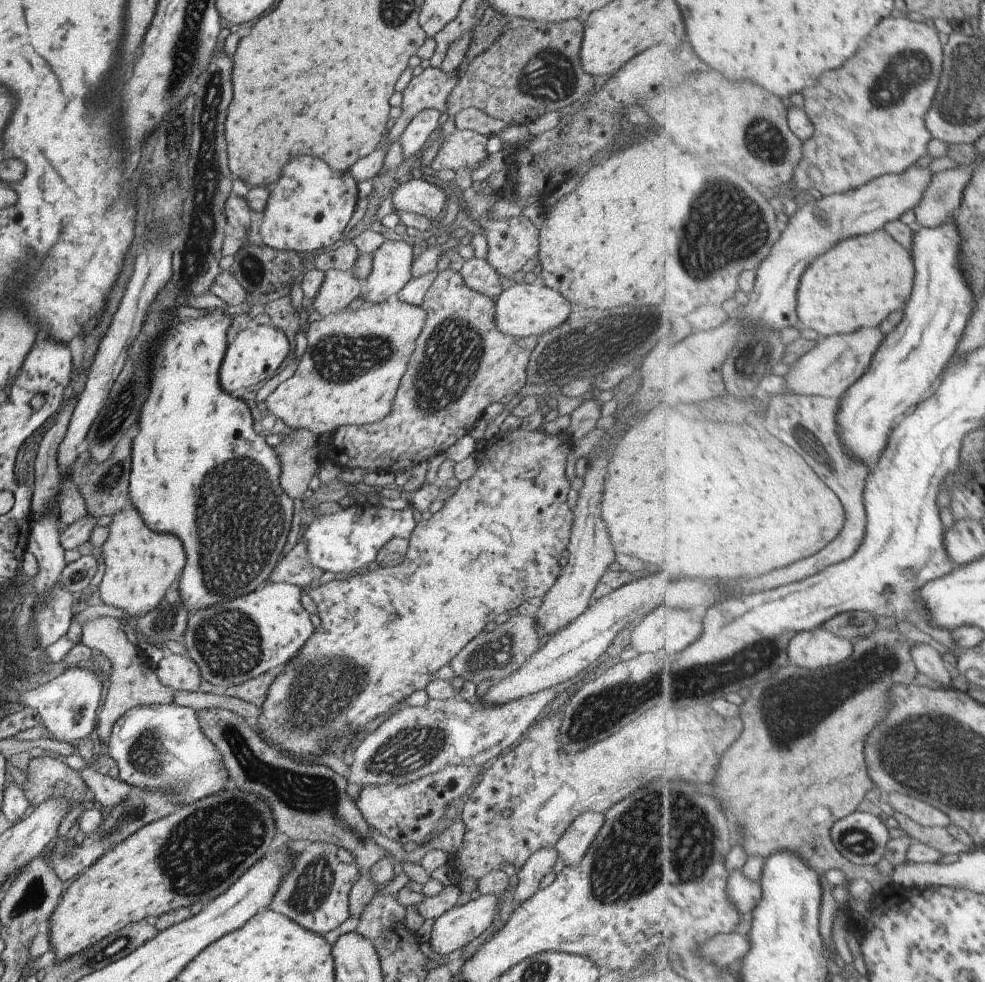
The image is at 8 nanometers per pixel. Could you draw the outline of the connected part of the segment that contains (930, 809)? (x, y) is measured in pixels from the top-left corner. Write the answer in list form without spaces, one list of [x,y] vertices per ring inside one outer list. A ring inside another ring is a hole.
[[[895,792],[889,798],[889,805],[892,809],[909,816],[911,820],[915,820],[921,826],[947,828],[952,824],[951,818],[943,810],[932,806],[928,801],[923,802],[915,796],[901,794],[901,792]]]

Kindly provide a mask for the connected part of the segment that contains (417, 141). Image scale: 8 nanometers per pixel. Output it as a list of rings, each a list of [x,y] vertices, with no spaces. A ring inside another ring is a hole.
[[[427,108],[409,120],[409,124],[405,126],[405,130],[398,138],[403,161],[415,157],[418,152],[423,150],[423,146],[429,144],[429,137],[438,126],[439,115],[435,110]]]

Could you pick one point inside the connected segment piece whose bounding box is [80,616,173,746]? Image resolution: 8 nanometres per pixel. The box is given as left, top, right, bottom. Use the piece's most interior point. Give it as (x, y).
(132, 682)

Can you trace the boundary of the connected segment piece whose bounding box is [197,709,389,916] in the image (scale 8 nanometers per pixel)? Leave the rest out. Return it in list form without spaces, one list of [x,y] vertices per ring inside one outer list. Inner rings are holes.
[[[231,710],[199,711],[197,724],[205,738],[217,748],[232,786],[247,790],[267,802],[277,833],[285,834],[292,844],[312,841],[337,844],[353,854],[359,868],[359,880],[351,886],[348,916],[359,916],[377,891],[369,878],[369,868],[389,852],[379,848],[371,839],[367,824],[345,792],[347,782],[344,778],[325,766],[298,764],[270,748],[251,730],[250,721]]]

